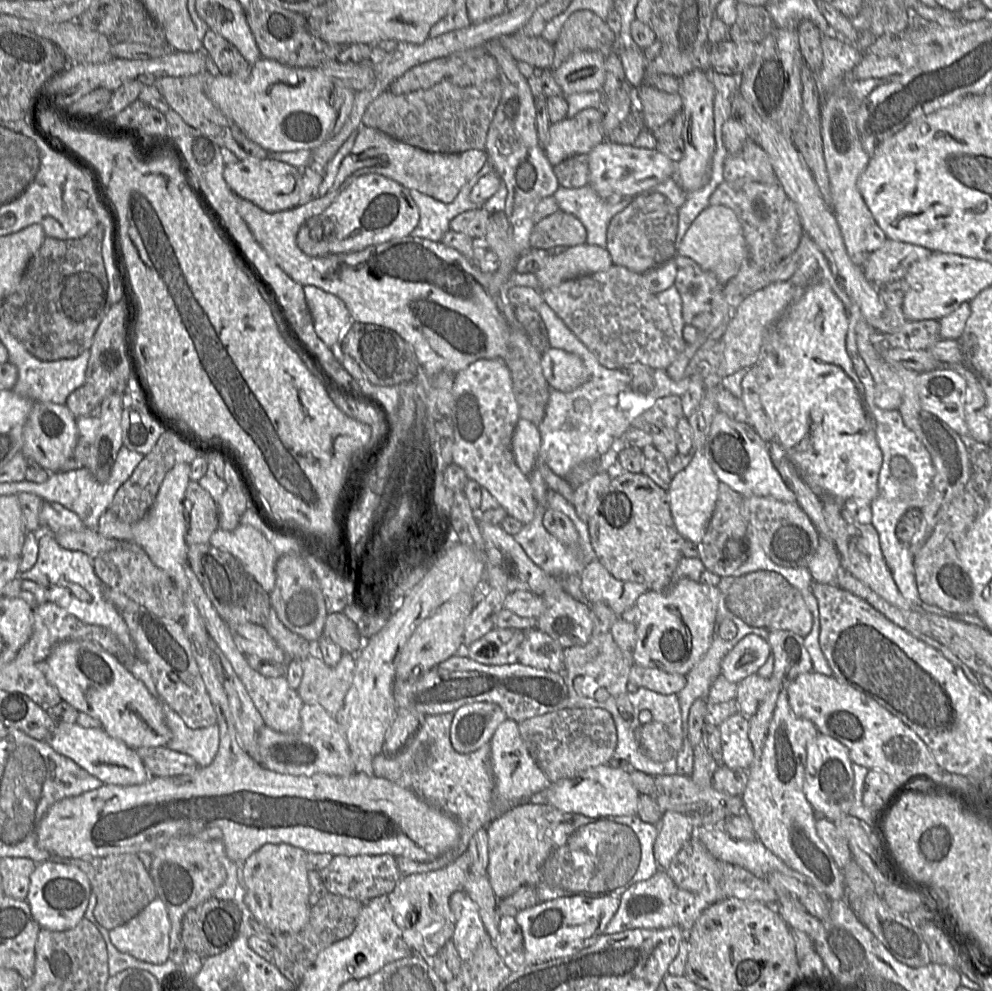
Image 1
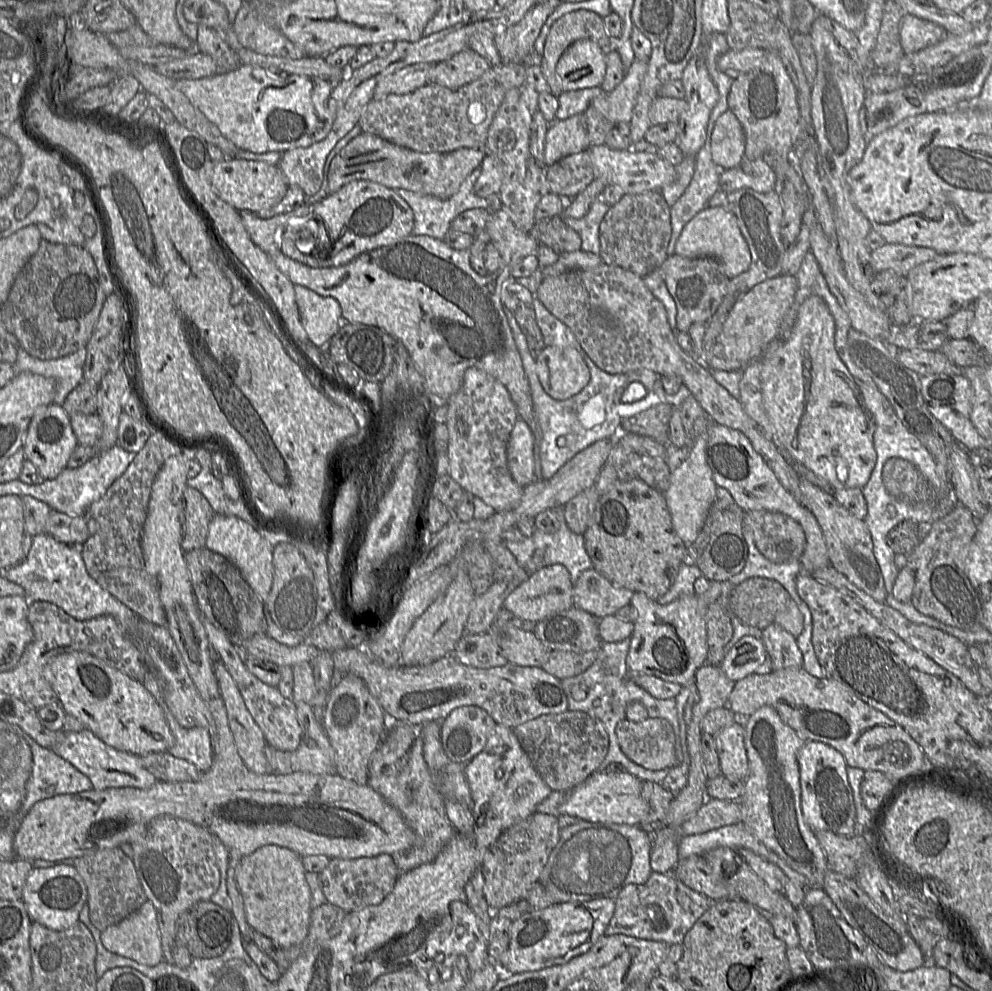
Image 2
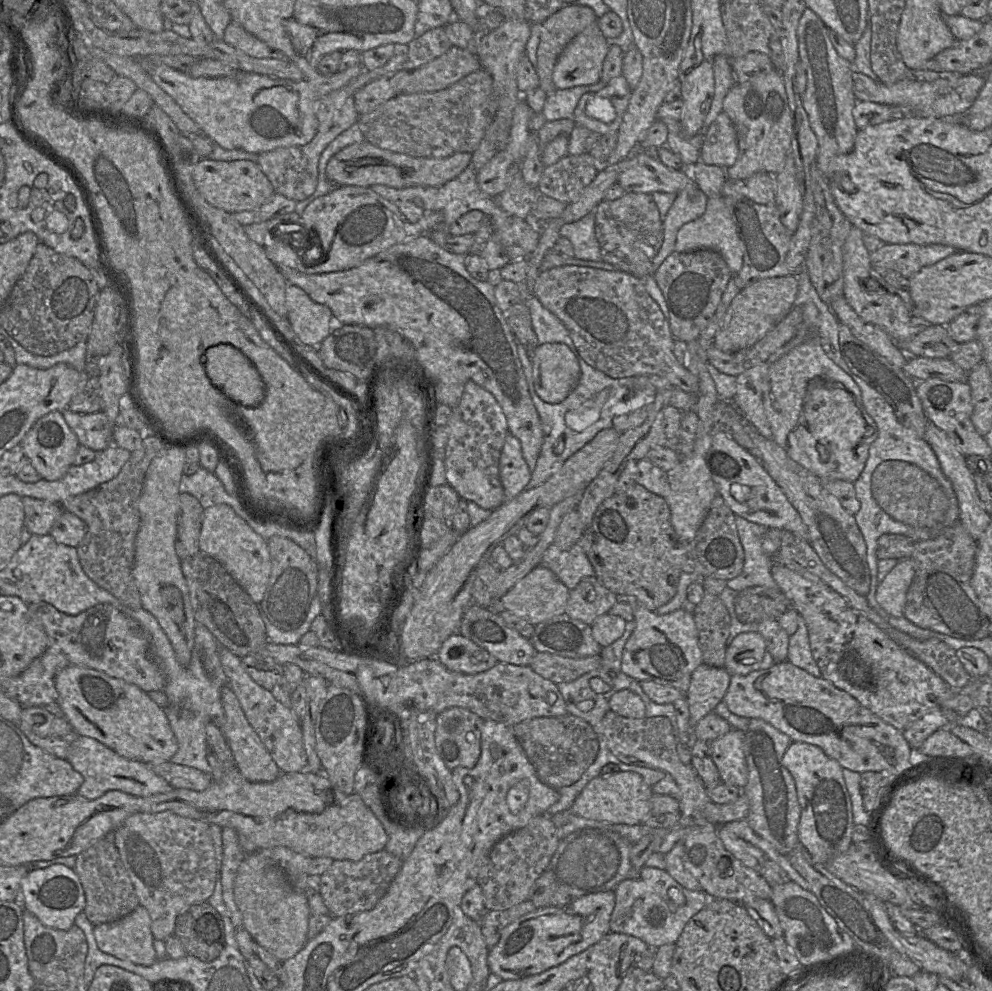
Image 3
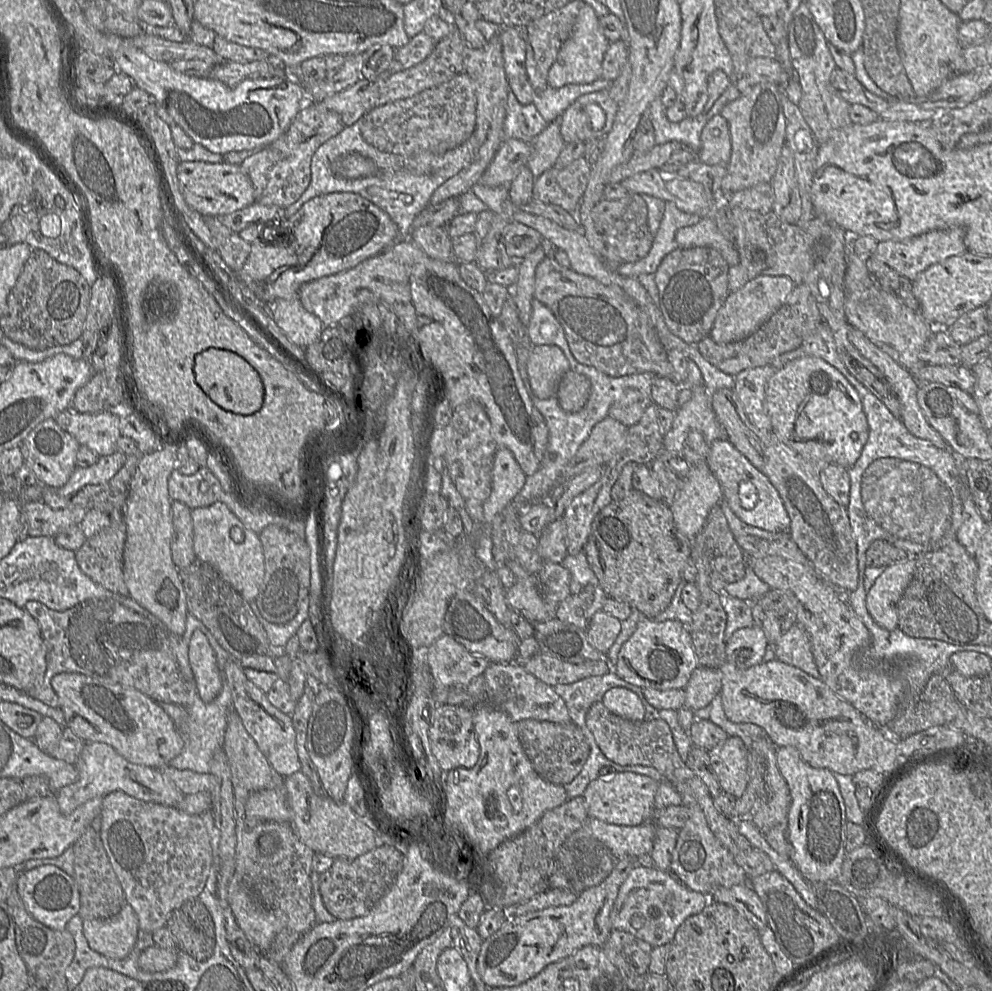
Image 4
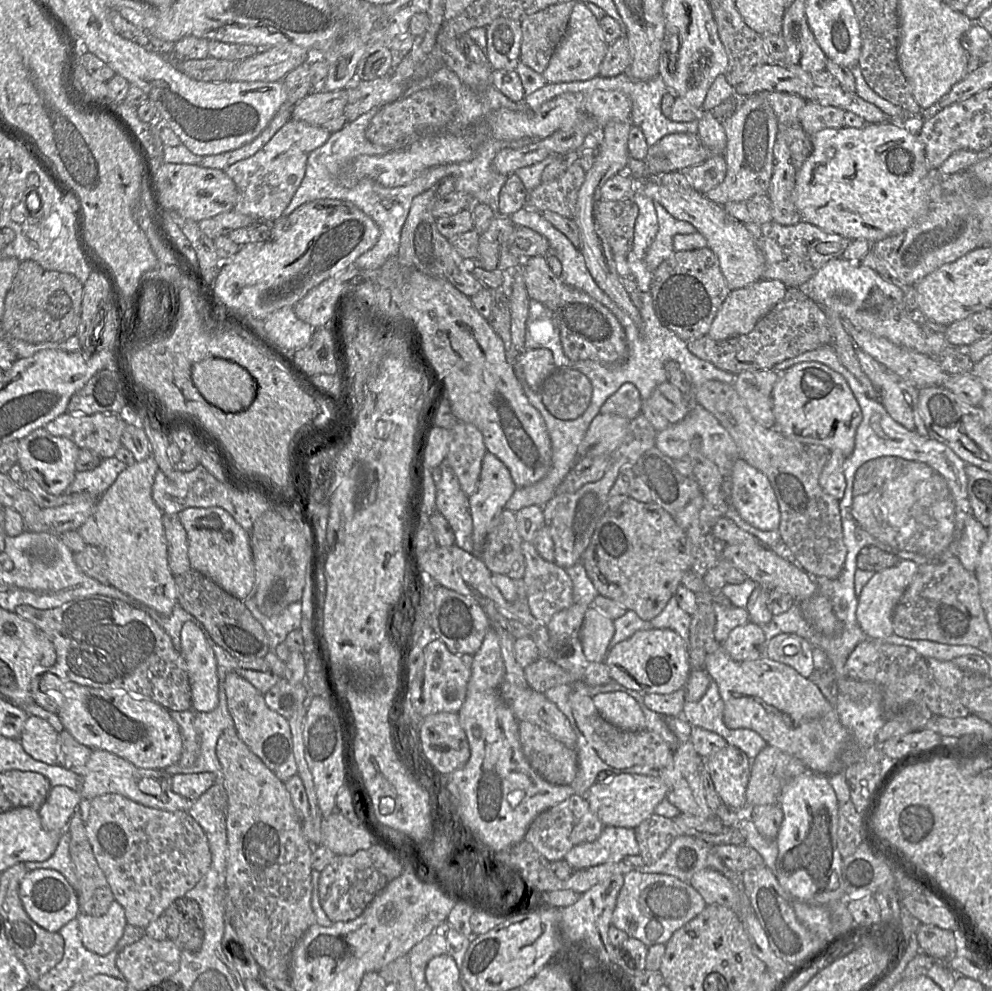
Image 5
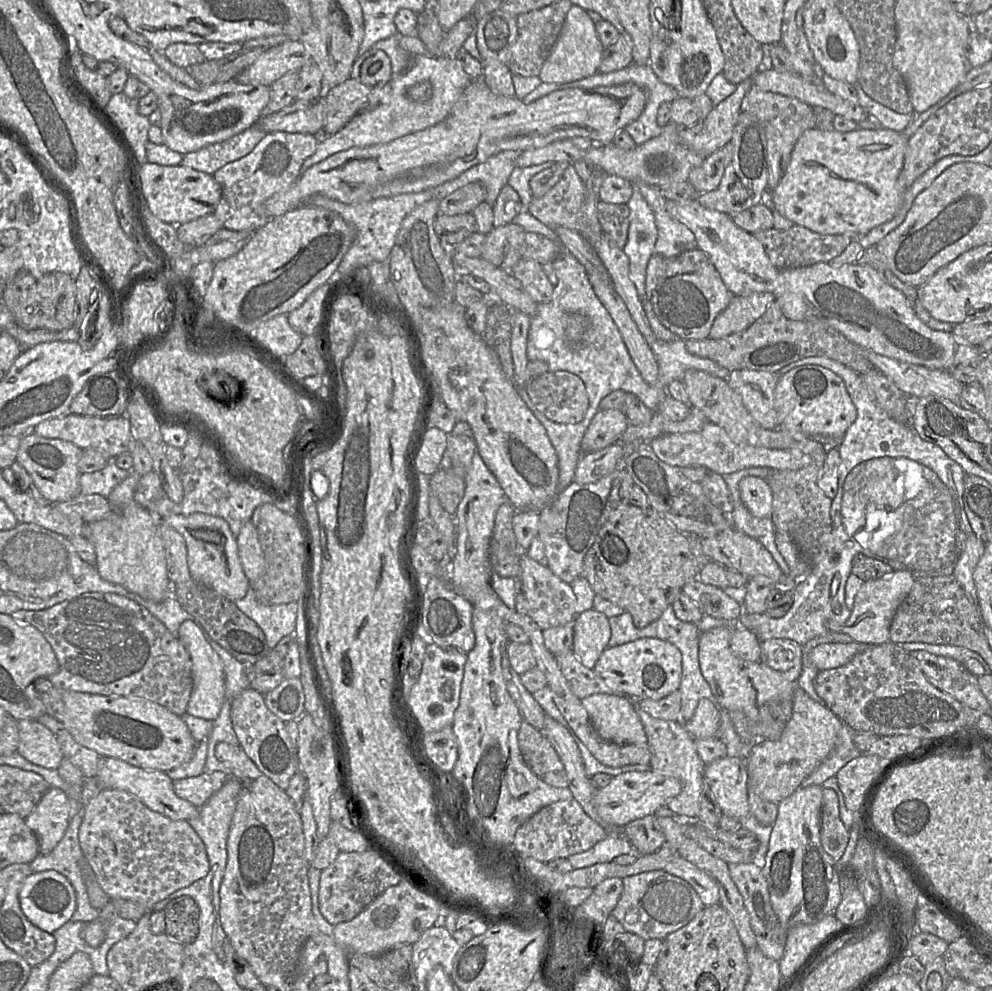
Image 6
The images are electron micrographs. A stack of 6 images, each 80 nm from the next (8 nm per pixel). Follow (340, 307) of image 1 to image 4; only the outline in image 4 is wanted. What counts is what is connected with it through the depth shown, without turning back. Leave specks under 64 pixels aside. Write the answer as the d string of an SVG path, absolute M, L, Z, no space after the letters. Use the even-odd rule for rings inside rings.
M298 297L278 299L269 304L273 304L275 323L295 345L306 348L321 335L323 323L303 307Z

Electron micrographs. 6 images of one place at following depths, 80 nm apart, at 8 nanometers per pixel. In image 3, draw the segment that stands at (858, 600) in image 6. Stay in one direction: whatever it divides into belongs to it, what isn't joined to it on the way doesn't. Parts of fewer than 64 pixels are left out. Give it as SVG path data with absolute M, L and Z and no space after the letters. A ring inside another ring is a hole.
M906 558L898 561L894 568L879 582L875 599L880 609L888 616L904 615L907 592L915 575L915 561Z

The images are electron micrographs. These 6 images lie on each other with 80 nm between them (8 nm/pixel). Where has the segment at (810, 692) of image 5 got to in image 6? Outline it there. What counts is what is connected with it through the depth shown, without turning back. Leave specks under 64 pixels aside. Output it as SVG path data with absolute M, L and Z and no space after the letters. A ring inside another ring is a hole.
M732 623L701 632L698 645L701 672L721 709L743 712L758 740L777 740L792 713L796 681L786 679L783 672L770 668L760 660L750 662L737 657L730 649L732 632L736 627Z

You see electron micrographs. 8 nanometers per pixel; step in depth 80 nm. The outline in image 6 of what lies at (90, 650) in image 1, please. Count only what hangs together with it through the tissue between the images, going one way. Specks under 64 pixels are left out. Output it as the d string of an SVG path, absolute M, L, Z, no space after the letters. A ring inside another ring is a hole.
M46 677L39 678L35 681L35 687L38 694L44 693L49 691L50 689L57 689L63 691L63 700L62 700L62 708L63 708L63 726L66 730L70 732L73 736L75 741L80 745L95 750L98 754L102 757L111 757L123 760L131 765L147 769L147 770L159 770L162 772L167 772L172 769L178 768L181 765L189 762L193 757L195 751L195 740L191 735L189 728L187 727L186 723L181 719L181 717L169 709L161 706L155 702L148 701L146 699L136 699L136 698L128 698L123 696L103 696L103 695L96 695L96 694L89 694L83 692L75 692L69 691L64 689L56 688Z

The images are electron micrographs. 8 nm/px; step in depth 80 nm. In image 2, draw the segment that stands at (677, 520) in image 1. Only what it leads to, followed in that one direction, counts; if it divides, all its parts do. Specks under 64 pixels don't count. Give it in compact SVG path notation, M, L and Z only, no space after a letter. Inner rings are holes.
M705 432L696 437L690 456L671 472L669 488L664 492L674 530L687 546L697 539L715 499L717 485L707 462L707 447L708 432Z

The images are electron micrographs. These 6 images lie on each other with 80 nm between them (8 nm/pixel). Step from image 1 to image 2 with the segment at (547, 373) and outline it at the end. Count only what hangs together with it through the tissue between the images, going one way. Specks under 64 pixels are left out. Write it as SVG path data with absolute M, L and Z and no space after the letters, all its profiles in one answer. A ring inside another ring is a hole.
M545 346L535 361L539 382L554 400L567 400L589 383L590 371L571 347Z

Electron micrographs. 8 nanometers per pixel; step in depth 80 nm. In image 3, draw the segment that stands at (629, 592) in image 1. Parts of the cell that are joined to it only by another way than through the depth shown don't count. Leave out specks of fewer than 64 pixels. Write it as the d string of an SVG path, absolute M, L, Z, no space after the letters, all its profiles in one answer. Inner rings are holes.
M595 575L583 578L569 594L565 613L589 625L599 616L608 614L612 606L621 599Z

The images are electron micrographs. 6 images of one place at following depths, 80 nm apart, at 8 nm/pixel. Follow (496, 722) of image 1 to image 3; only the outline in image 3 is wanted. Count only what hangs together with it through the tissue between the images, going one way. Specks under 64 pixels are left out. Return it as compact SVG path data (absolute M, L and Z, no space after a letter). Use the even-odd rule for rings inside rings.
M450 707L436 717L435 745L445 765L453 770L456 767L472 768L481 754L481 728L484 719L462 707Z

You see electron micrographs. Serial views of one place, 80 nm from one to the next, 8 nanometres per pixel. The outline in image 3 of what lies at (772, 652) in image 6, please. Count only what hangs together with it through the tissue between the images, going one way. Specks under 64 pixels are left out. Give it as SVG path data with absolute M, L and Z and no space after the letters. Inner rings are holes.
M798 615L796 632L789 636L787 661L805 670L812 676L822 676L821 670L812 656L807 625L800 615Z

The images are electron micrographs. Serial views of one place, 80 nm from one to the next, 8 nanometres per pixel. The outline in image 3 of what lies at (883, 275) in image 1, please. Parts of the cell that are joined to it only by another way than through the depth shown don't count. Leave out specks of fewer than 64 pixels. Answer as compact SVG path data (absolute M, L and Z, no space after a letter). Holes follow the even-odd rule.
M884 243L870 254L871 267L884 267L910 279L922 268L958 252L952 246L941 244L887 244Z

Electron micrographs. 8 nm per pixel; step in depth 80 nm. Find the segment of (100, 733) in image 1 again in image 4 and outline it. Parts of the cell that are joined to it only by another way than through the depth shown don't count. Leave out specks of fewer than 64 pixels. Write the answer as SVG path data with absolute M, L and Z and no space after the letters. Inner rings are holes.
M85 742L85 746L74 764L78 770L78 780L53 793L62 814L71 814L77 807L96 797L104 797L113 791L122 791L127 795L145 802L154 802L176 807L183 799L172 782L163 774L161 768L153 768L131 763L102 742Z

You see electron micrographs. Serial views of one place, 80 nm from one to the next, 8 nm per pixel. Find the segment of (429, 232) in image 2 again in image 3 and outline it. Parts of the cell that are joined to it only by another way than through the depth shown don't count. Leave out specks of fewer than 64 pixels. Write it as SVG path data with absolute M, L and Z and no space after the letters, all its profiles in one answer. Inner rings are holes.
M470 164L456 178L441 186L411 186L404 188L394 188L386 185L372 185L371 190L384 199L392 202L399 210L401 216L409 223L415 223L420 219L425 211L438 210L444 214L444 223L439 226L443 230L452 224L456 219L471 210L479 210L486 217L492 217L499 212L499 208L494 198L483 194L478 188L477 174L472 164Z

